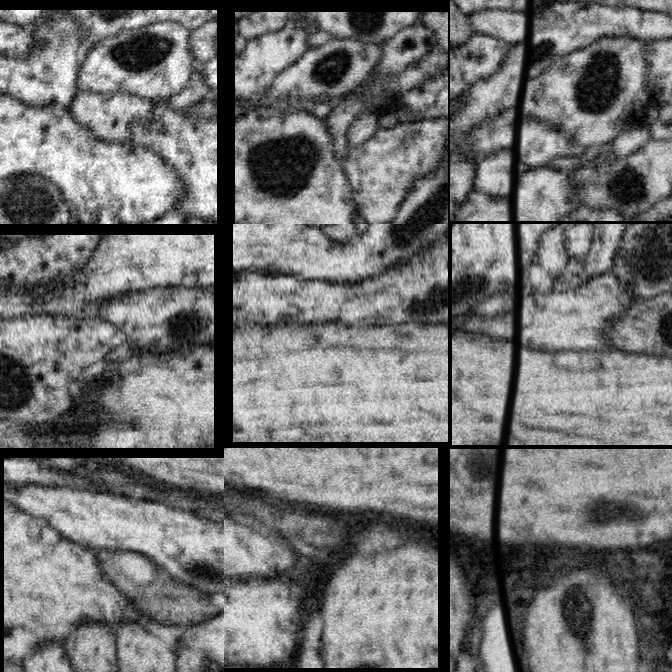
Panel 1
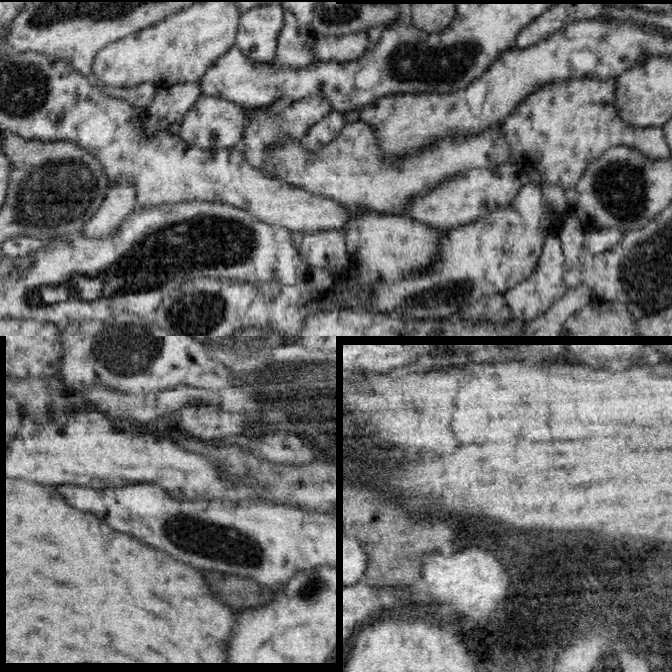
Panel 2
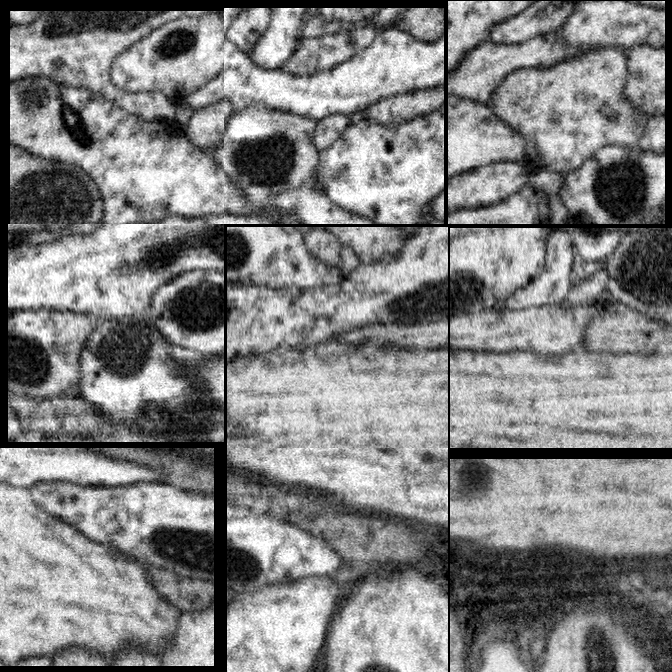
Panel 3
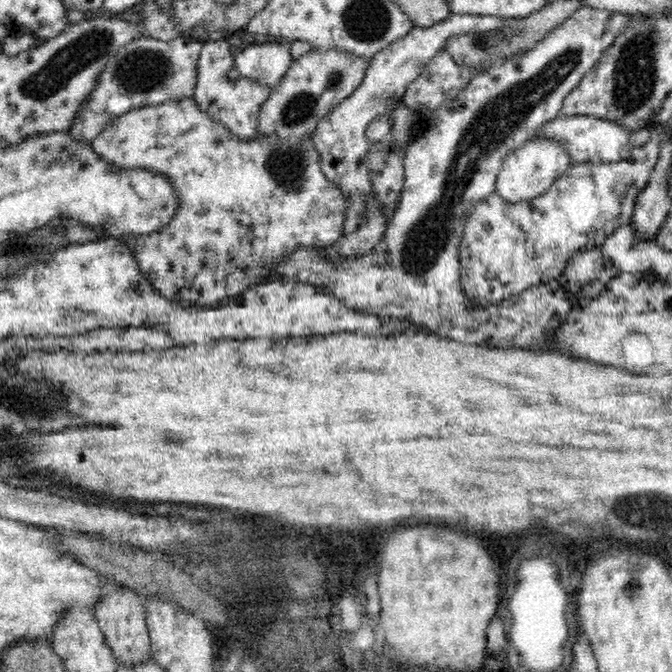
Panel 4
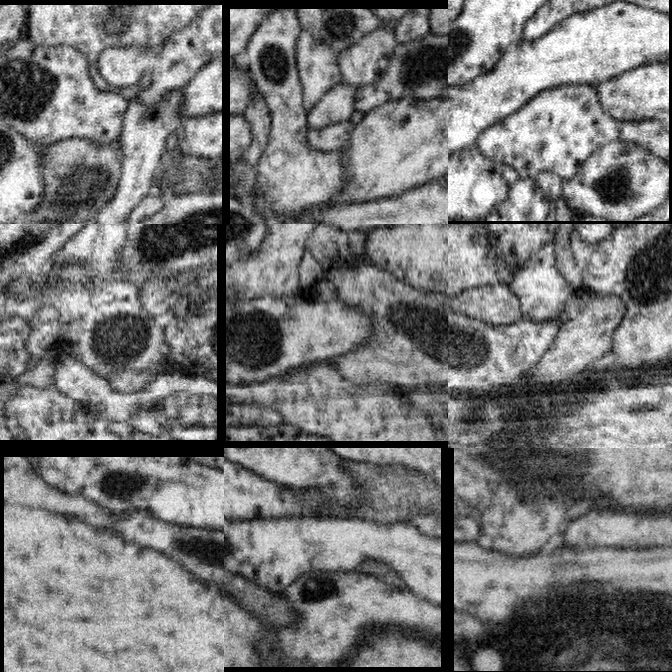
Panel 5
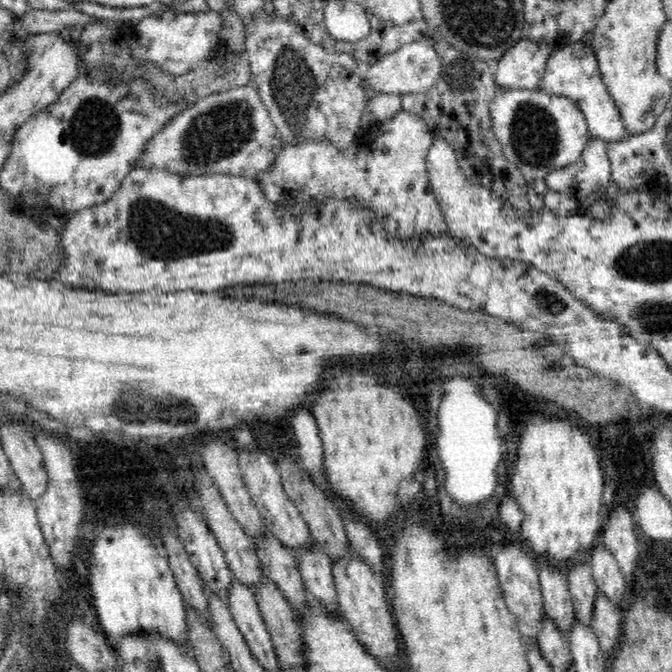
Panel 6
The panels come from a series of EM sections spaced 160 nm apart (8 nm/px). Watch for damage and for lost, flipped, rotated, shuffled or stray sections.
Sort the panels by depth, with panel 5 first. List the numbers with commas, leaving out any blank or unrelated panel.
5, 2, 3, 1, 4, 6

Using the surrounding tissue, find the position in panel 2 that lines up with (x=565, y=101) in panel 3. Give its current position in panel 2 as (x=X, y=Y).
(x=571, y=104)

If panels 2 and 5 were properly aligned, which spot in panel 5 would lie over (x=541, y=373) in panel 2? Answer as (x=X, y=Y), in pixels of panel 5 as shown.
(x=533, y=364)

